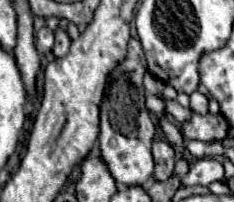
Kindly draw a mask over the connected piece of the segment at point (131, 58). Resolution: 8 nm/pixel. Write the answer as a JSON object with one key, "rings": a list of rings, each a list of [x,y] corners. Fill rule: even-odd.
{"rings":[[[131,37],[127,45],[127,57],[111,71],[101,101],[101,125],[98,136],[101,159],[107,165],[113,179],[123,185],[143,185],[143,181],[149,179],[153,173],[151,143],[157,125],[145,107],[147,91],[143,85],[143,73],[147,73],[147,67],[143,63],[143,57],[143,47],[139,45],[137,37]]]}

